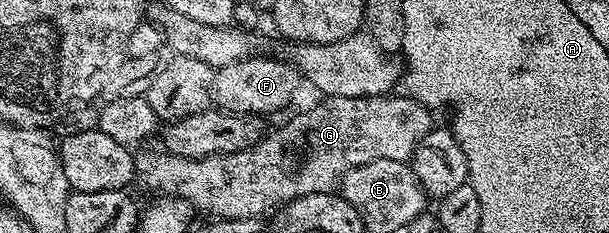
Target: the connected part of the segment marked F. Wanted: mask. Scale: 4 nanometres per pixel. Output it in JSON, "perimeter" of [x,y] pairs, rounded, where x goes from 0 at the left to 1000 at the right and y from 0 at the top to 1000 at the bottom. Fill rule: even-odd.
{"perimeter":[[[420,240],[351,300],[348,438],[379,489],[445,502],[479,433],[488,348],[491,356],[491,318],[475,266]]]}

